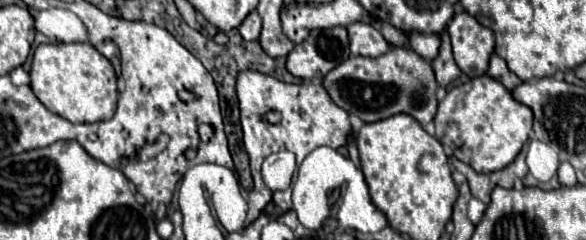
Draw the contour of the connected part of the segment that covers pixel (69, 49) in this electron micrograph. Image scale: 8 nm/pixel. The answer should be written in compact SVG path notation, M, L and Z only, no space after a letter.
M40 44L30 68L32 92L54 114L78 124L110 120L116 112L116 74L108 58L104 58L92 44Z

